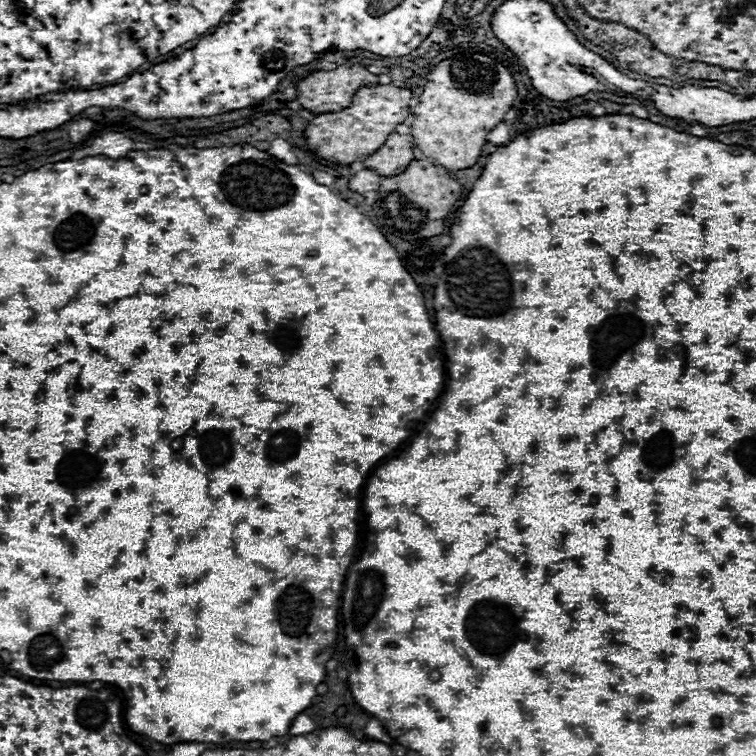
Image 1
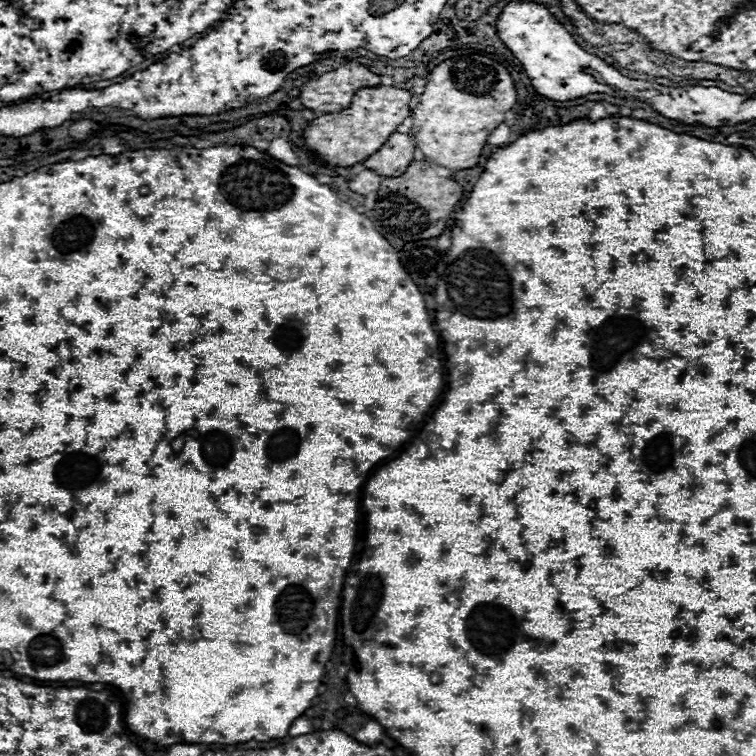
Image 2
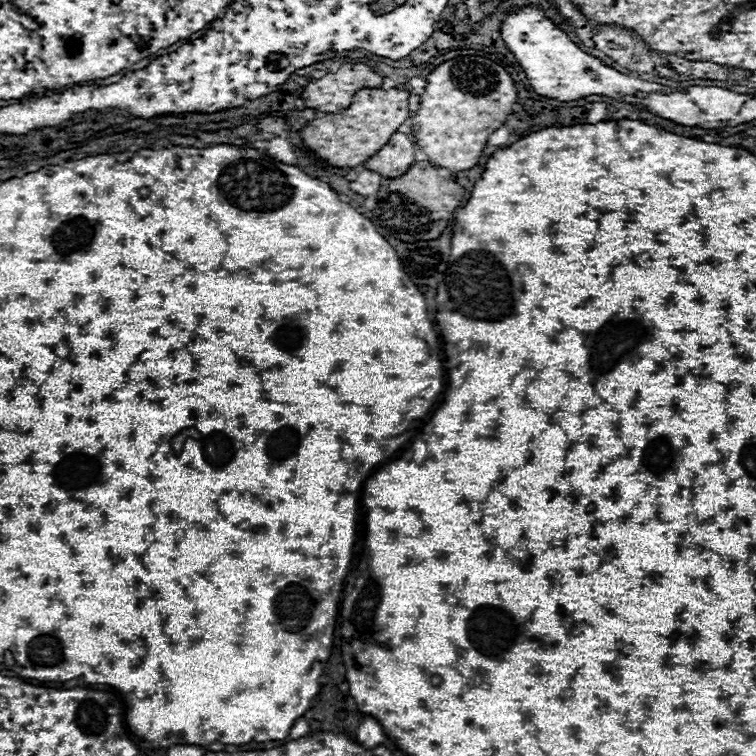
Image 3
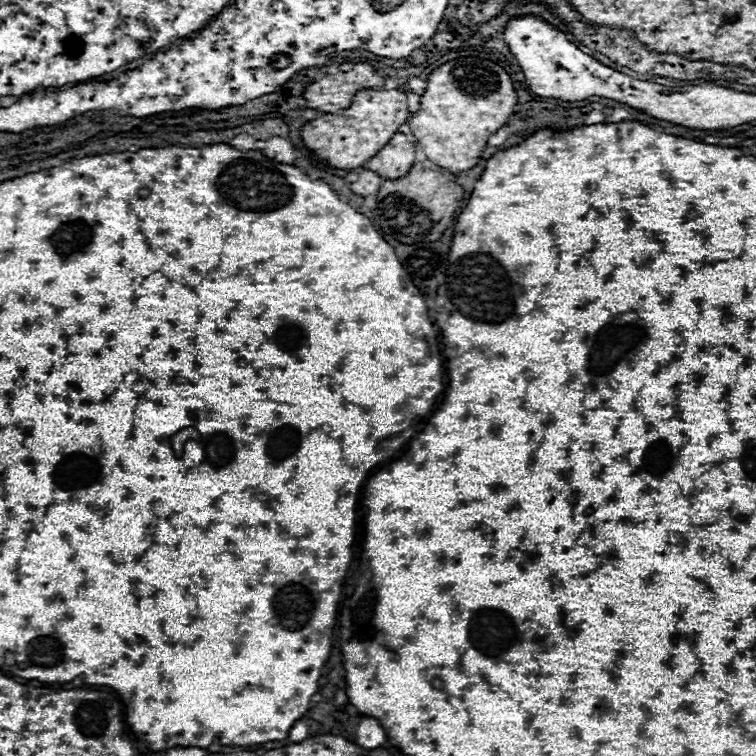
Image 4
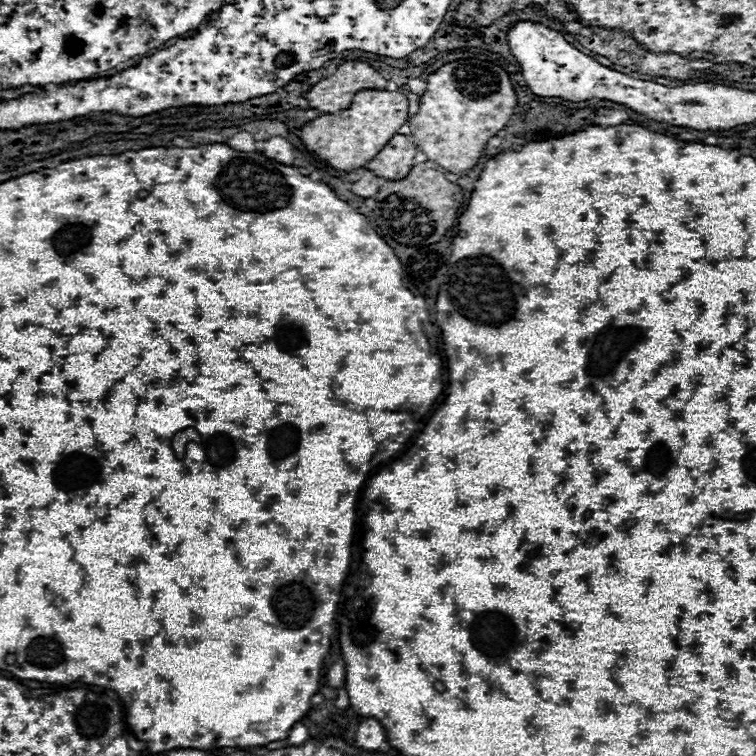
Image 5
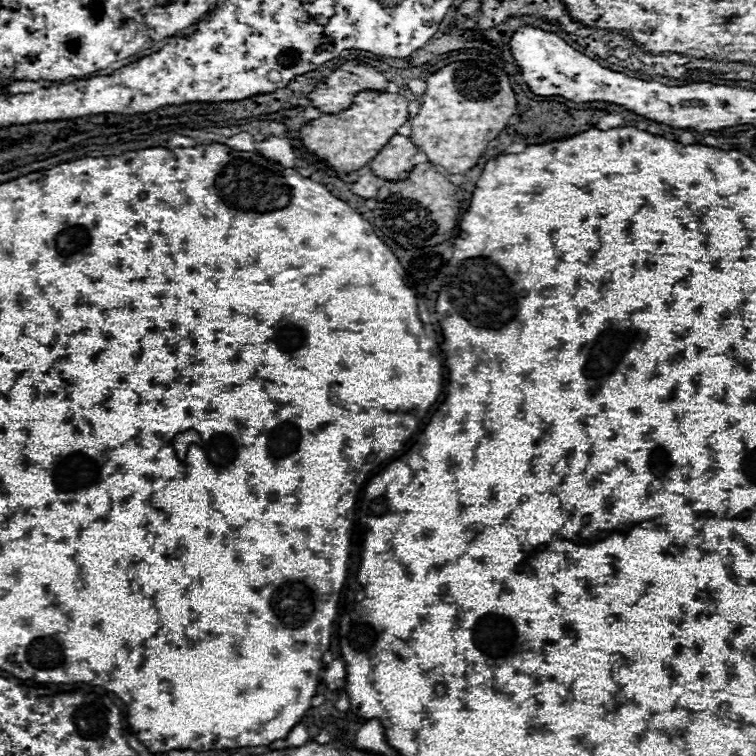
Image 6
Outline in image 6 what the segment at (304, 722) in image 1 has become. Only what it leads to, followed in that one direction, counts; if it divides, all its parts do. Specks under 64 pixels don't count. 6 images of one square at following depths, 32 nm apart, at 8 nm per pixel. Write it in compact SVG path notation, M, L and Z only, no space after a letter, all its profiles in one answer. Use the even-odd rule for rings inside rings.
M296 724L296 726L290 730L290 734L288 734L288 738L286 738L286 744L288 744L288 746L302 746L306 740L310 740L306 726Z

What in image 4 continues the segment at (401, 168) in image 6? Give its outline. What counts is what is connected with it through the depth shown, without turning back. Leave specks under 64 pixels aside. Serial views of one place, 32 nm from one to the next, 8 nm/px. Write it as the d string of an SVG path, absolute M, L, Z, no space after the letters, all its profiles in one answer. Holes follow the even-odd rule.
M396 132L390 138L390 142L364 164L364 168L374 170L376 174L382 174L384 178L394 180L394 178L404 176L410 170L410 166L414 164L414 152L416 152L416 146L412 138Z

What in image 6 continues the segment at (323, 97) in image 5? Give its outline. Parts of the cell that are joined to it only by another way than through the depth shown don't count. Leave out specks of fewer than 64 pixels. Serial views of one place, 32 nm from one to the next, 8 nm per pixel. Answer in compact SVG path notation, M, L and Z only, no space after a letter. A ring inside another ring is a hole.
M350 60L334 70L326 80L322 80L314 92L308 94L308 100L322 114L338 114L352 106L352 98L364 90L384 92L388 80L376 68Z

